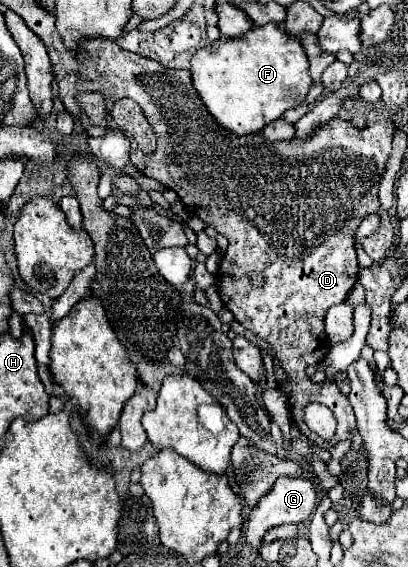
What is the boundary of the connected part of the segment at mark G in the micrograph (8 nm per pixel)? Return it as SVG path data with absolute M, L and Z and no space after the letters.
M280 477L270 493L258 501L258 505L248 513L244 523L244 545L258 551L262 547L264 535L268 529L284 525L284 523L302 523L312 517L316 507L316 487L308 479L290 479Z

